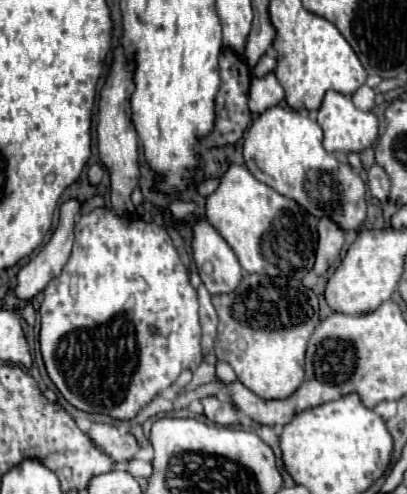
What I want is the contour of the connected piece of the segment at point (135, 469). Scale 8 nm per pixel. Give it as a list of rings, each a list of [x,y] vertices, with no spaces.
[[[134,459],[134,463],[128,463],[128,473],[134,477],[150,477],[152,475],[152,463]]]

